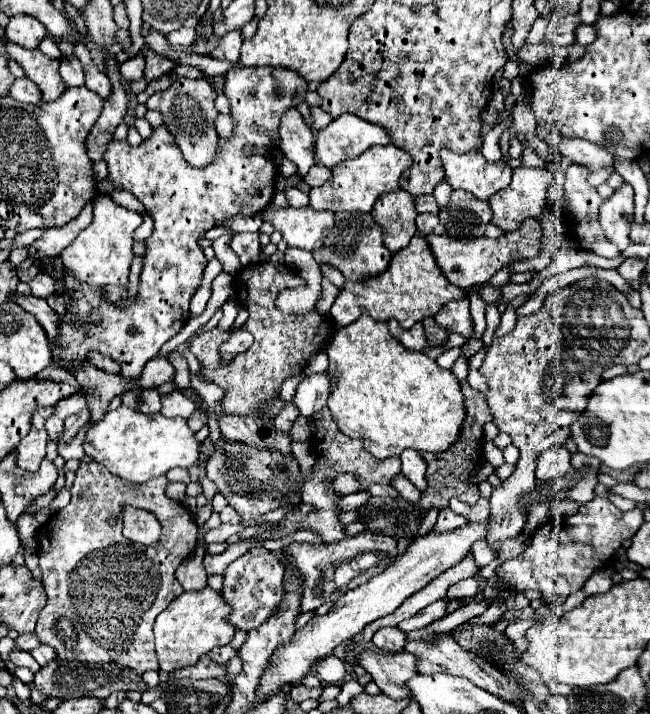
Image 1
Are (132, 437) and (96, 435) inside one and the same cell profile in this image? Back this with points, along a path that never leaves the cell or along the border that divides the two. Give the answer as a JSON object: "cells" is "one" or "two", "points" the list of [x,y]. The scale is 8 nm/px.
{"cells":"one","points":[[101,441]]}

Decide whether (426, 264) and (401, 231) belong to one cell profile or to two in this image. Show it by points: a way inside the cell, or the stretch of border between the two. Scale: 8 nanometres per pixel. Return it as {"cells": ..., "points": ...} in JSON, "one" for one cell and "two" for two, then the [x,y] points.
{"cells":"two","points":[[392,255],[395,254],[395,252],[398,252],[399,250],[406,248],[409,245],[411,238],[413,238],[413,236],[416,236],[417,234]]}

